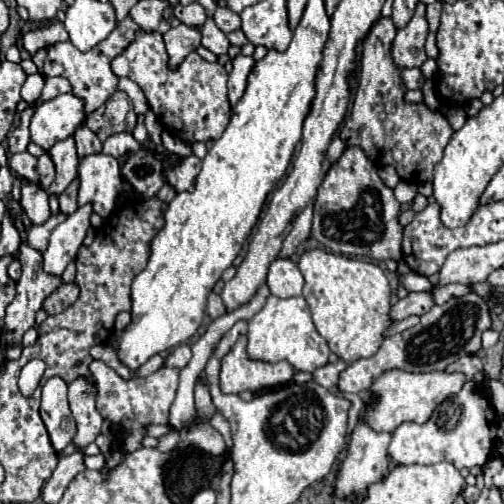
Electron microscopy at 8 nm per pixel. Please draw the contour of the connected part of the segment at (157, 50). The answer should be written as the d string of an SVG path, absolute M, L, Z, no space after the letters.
M140 28L130 46L112 60L112 72L134 80L142 88L160 126L186 144L218 140L230 122L232 106L228 100L228 74L224 66L218 62L210 64L196 52L190 52L182 64L170 70L164 40L158 30L146 32Z

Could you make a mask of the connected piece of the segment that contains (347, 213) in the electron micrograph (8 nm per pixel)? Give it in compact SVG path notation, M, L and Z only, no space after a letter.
M348 146L336 164L328 170L322 186L318 188L316 204L314 204L314 224L312 236L330 252L346 254L346 256L368 256L374 260L398 260L402 258L402 234L404 228L398 222L400 202L394 198L394 192L380 180L376 166L370 162L366 152L360 146Z

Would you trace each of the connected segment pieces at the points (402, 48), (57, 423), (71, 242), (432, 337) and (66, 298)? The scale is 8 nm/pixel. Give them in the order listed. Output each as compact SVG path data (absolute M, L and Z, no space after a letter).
M418 2L414 18L406 28L398 30L392 42L392 60L398 68L420 68L426 60L424 40L428 34L428 22L424 18L424 10L426 6Z
M60 376L50 378L42 386L40 416L48 428L56 452L60 452L66 444L72 442L76 434L76 422L72 418L68 398L66 398L66 382Z
M82 206L68 216L66 222L52 230L48 248L44 252L44 272L50 276L62 276L64 268L76 258L86 232L90 228L92 206Z
M478 294L452 298L450 302L446 302L442 306L434 306L428 314L420 316L418 326L404 330L402 334L388 336L374 356L362 358L362 360L346 366L346 370L340 374L338 390L340 392L356 392L356 394L366 392L380 374L384 374L386 370L392 370L392 368L398 368L404 372L444 370L454 360L468 356L468 354L476 354L480 350L480 336L486 328L490 328L490 312L488 312L486 302Z
M72 282L72 284L60 284L46 300L44 300L44 310L48 314L58 314L62 310L66 310L68 306L72 306L76 302L80 294L80 288Z

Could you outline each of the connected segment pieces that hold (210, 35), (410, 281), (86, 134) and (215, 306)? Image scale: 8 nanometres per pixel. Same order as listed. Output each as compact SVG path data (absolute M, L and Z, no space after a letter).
M206 4L204 6L206 8L206 16L208 16L208 20L204 22L204 26L202 26L202 46L206 46L210 52L214 52L216 56L220 56L220 54L226 54L228 52L228 48L230 48L230 42L228 42L228 38L226 38L226 34L222 32L222 30L218 30L218 26L216 26L216 22L214 22L214 12L216 12L216 4Z
M398 262L398 276L400 276L400 282L402 282L410 292L420 292L420 290L432 288L432 284L428 282L426 276L410 272L404 262Z
M86 126L78 128L74 132L74 140L76 140L76 150L78 150L78 158L90 156L90 154L98 154L102 150L102 142L98 140L98 136L88 130Z
M210 292L210 296L208 296L208 314L210 314L212 318L218 318L218 316L222 316L224 312L226 312L226 306L224 306L224 302L220 300L220 296L214 294L214 292Z

